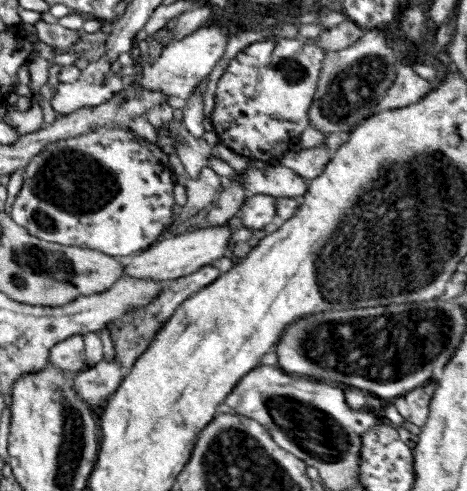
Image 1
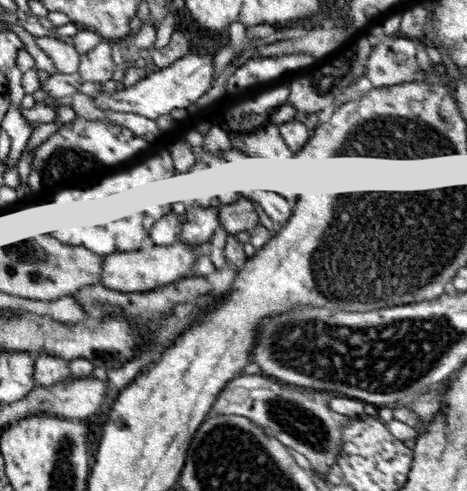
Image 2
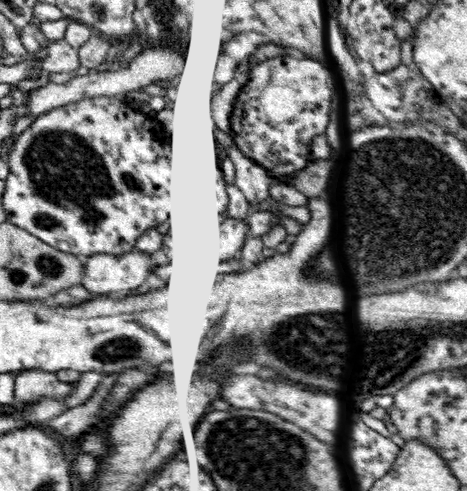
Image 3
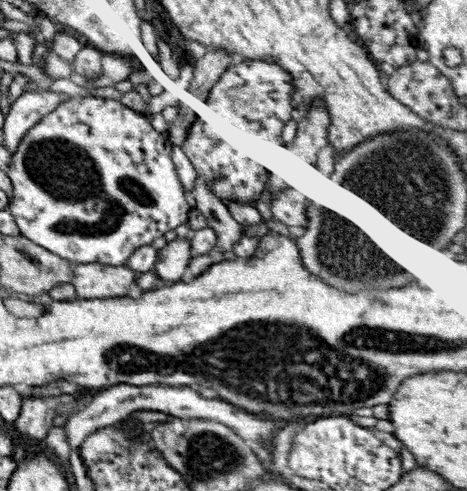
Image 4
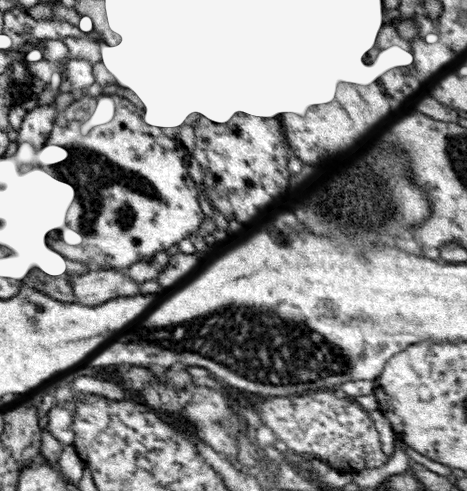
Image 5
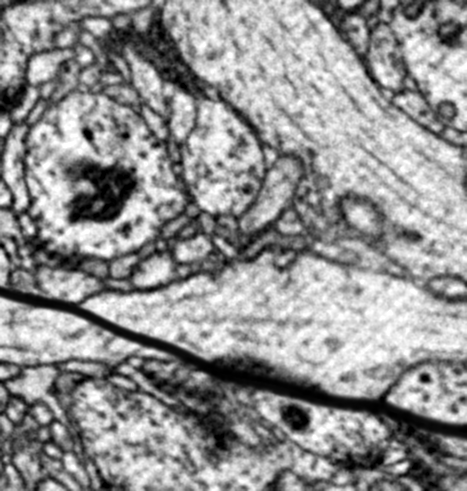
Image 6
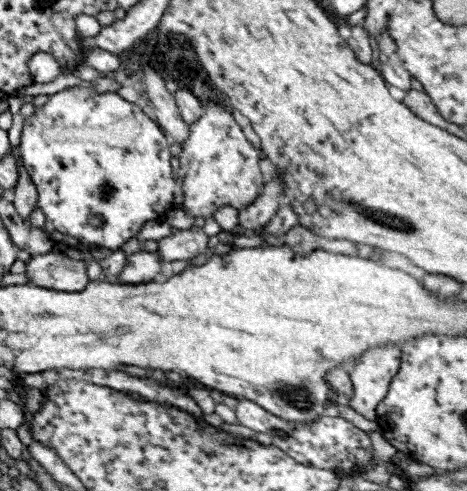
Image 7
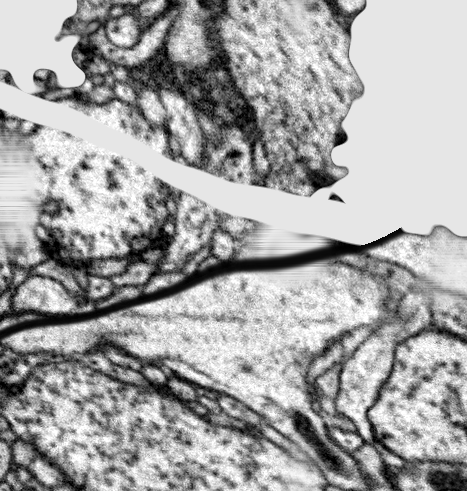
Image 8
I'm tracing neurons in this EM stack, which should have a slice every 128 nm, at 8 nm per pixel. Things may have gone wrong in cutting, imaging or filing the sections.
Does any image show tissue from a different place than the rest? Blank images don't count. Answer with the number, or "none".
none

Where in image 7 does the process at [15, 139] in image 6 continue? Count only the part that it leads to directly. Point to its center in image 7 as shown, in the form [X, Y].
[25, 200]

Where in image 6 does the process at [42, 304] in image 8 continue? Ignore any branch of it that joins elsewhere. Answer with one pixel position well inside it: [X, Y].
[67, 285]

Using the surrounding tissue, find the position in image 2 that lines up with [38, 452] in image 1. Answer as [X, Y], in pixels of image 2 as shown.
[35, 451]

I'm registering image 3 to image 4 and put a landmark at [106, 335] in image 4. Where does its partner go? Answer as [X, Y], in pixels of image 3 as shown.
[106, 327]

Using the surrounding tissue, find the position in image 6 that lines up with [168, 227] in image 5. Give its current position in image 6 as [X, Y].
[157, 222]

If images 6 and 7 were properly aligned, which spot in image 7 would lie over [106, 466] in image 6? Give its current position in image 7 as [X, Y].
[102, 480]

